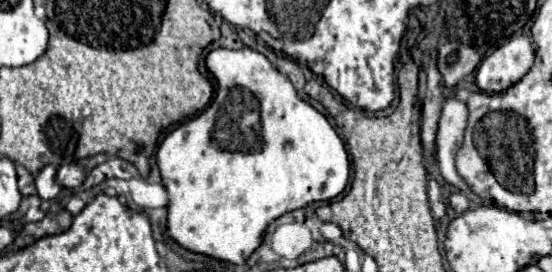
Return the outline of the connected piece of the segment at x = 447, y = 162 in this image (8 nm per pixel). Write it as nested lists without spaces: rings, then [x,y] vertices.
[[[448,98],[442,108],[438,136],[436,136],[436,148],[438,148],[436,160],[438,160],[440,172],[448,184],[460,190],[470,190],[464,178],[456,172],[456,164],[454,164],[458,142],[462,142],[462,136],[464,136],[466,116],[468,116],[466,104],[460,102],[458,98]]]

